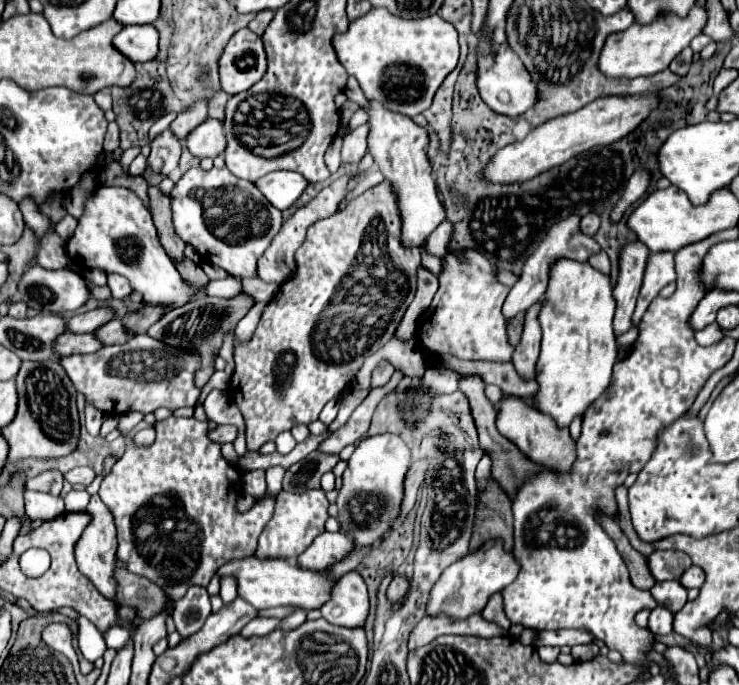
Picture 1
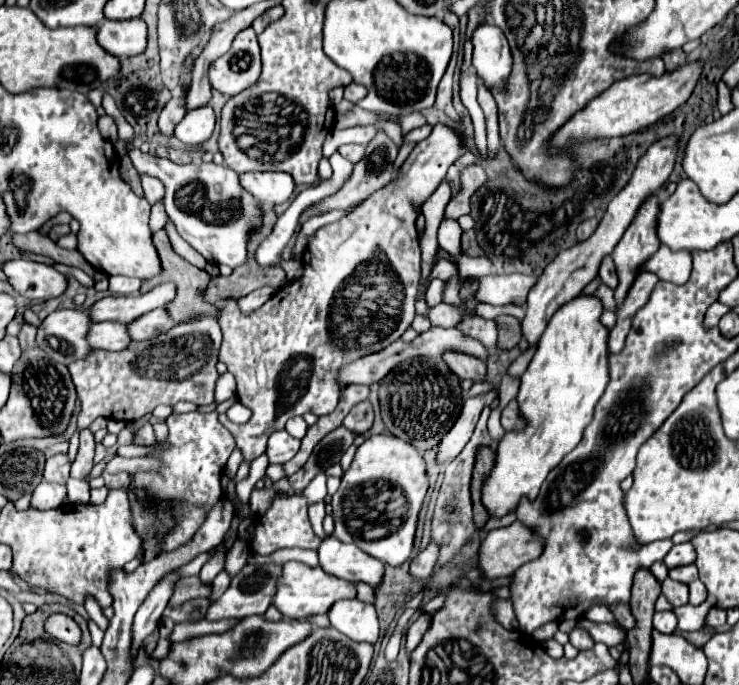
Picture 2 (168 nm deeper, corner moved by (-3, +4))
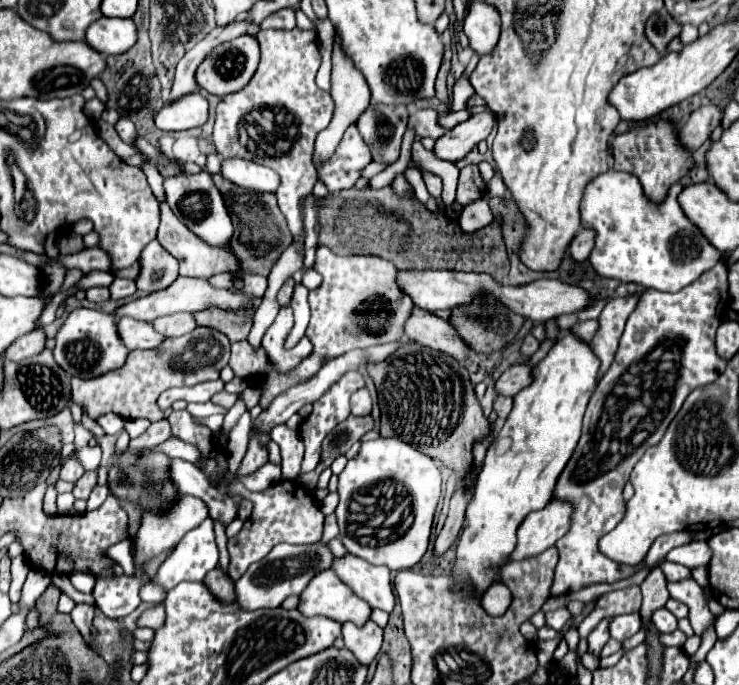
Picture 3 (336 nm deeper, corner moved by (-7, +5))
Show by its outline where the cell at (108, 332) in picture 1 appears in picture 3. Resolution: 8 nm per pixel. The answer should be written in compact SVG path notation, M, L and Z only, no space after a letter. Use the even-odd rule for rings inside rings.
M178 312L178 314L170 314L170 316L156 318L152 322L152 326L162 336L182 336L186 332L192 332L196 328L196 322L194 322L194 316L192 314Z

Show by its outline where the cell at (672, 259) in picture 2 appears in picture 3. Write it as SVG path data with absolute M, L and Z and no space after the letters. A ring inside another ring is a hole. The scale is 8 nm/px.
M608 170L602 176L596 176L586 186L582 204L580 204L582 224L596 230L596 244L590 254L590 264L594 266L594 270L600 276L614 278L620 282L636 282L646 288L678 292L684 286L692 284L712 264L716 264L716 260L720 258L720 252L710 246L710 242L702 236L702 232L698 232L698 228L694 228L694 224L690 224L690 220L686 220L676 200L680 190L682 186L676 182L662 204L652 204L646 200L636 176L630 176L628 172L618 172L618 170Z

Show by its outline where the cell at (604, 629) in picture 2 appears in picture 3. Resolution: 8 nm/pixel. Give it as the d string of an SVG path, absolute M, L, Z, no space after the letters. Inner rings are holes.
M622 614L610 620L610 638L624 642L640 630L640 614Z

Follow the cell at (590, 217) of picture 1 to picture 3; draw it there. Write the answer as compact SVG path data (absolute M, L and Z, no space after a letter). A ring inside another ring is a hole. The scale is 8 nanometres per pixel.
M580 228L568 246L568 254L576 262L584 262L584 260L588 260L592 248L594 248L594 230L592 228Z

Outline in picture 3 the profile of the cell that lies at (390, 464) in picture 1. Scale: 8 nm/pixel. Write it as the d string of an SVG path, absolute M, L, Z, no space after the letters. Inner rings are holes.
M398 438L364 442L342 470L338 494L340 540L350 554L396 572L420 562L428 548L432 518L440 498L440 470L430 456Z

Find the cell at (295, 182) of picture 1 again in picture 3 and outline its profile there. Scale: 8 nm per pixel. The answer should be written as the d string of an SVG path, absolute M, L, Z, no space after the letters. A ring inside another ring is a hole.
M240 158L224 160L222 176L228 178L232 184L238 184L254 192L276 192L280 186L280 176L274 170Z

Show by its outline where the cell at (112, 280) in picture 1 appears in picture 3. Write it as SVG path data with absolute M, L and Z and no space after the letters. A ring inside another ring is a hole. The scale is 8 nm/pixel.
M114 278L114 282L110 284L110 292L112 292L114 300L128 298L136 292L136 282L128 280L128 278Z

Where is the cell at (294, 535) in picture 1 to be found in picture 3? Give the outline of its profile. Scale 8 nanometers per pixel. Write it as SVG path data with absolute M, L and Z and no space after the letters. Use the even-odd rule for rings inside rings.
M280 480L264 492L248 492L246 498L254 504L250 518L244 522L238 536L228 540L230 550L230 578L238 580L246 568L262 560L276 544L316 544L322 538L324 514L318 508L318 502L298 484L290 480Z

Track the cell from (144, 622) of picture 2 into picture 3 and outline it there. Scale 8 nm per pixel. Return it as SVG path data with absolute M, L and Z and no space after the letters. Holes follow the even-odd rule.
M204 520L198 528L190 530L178 548L160 564L152 582L168 592L184 580L200 582L216 564L218 548L214 542L212 520Z

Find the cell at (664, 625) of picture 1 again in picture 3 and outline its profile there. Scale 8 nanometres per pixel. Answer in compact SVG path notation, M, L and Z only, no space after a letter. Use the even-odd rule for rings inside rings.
M658 608L658 610L652 614L652 620L654 620L656 628L658 628L660 632L664 632L664 634L670 634L670 632L674 632L674 630L678 628L676 616L674 616L672 612L668 612L666 608Z

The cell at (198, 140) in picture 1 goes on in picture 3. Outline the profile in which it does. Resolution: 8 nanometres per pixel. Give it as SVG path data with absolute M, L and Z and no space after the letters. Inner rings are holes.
M194 92L170 106L162 106L154 120L156 126L166 132L200 128L208 120L208 100L202 94Z

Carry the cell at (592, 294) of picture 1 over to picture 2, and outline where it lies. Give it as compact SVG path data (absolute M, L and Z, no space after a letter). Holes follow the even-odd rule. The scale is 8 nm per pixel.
M588 295L588 297L574 297L570 303L562 305L558 313L550 319L546 331L538 341L538 349L534 359L530 361L526 373L520 377L520 391L516 395L520 417L524 419L524 429L520 431L506 431L498 443L494 469L490 477L486 477L486 485L482 485L482 505L490 517L504 517L516 511L522 497L534 501L538 497L542 481L548 473L568 455L582 439L584 427L590 423L594 405L602 397L610 377L608 377L608 329L600 323L602 303Z

